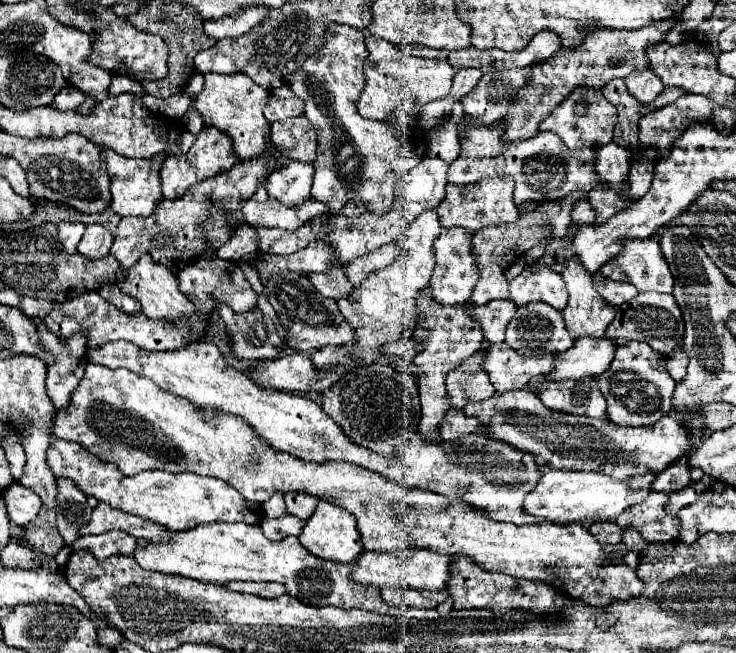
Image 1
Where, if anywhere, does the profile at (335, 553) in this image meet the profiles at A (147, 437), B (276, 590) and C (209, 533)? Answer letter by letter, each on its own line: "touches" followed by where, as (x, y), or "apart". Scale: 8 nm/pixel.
A: touches (352, 515)
B: apart
C: touches (322, 558)

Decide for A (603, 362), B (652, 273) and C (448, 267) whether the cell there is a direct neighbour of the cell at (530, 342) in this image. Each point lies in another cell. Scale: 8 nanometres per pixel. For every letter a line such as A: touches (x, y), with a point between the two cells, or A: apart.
A: touches (568, 348)
B: apart
C: apart

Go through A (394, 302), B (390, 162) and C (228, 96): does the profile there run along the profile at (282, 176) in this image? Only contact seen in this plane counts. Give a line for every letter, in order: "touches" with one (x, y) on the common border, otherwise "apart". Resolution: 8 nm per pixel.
A: apart
B: touches (312, 178)
C: touches (279, 168)

